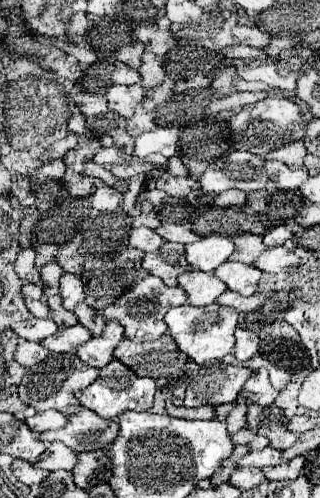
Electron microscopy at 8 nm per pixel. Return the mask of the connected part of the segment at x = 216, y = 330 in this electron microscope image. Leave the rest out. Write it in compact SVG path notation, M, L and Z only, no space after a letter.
M181 305L169 309L165 315L165 323L169 327L169 333L173 335L179 351L187 353L189 359L193 359L199 365L205 365L209 361L219 361L235 347L235 329L237 329L239 313L233 307L223 305L207 305L207 307L193 307L193 305Z

